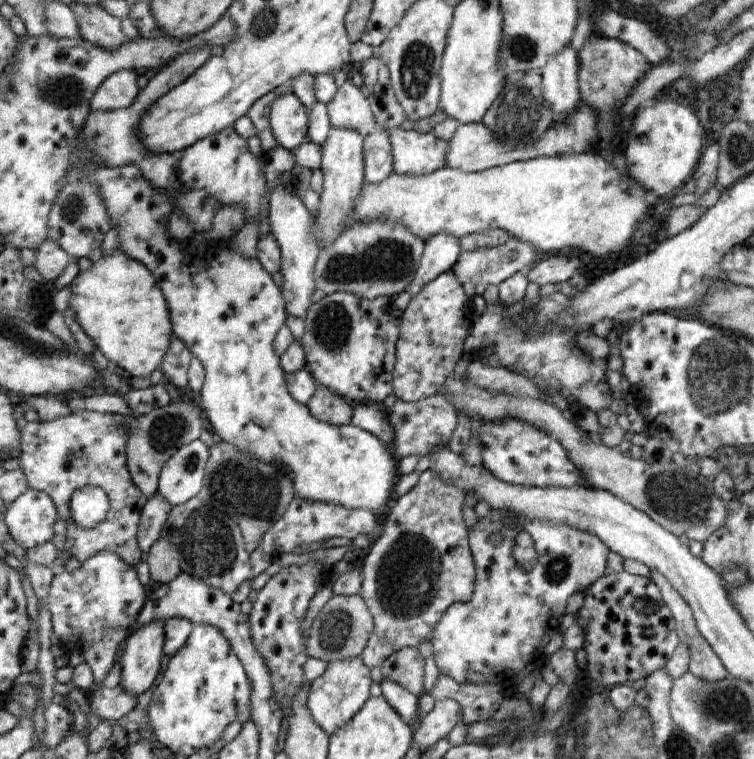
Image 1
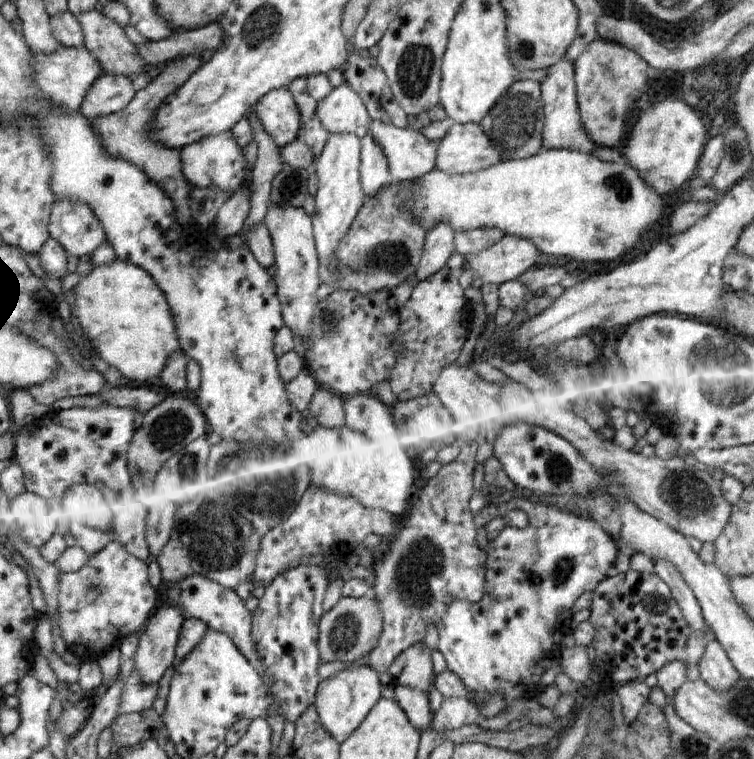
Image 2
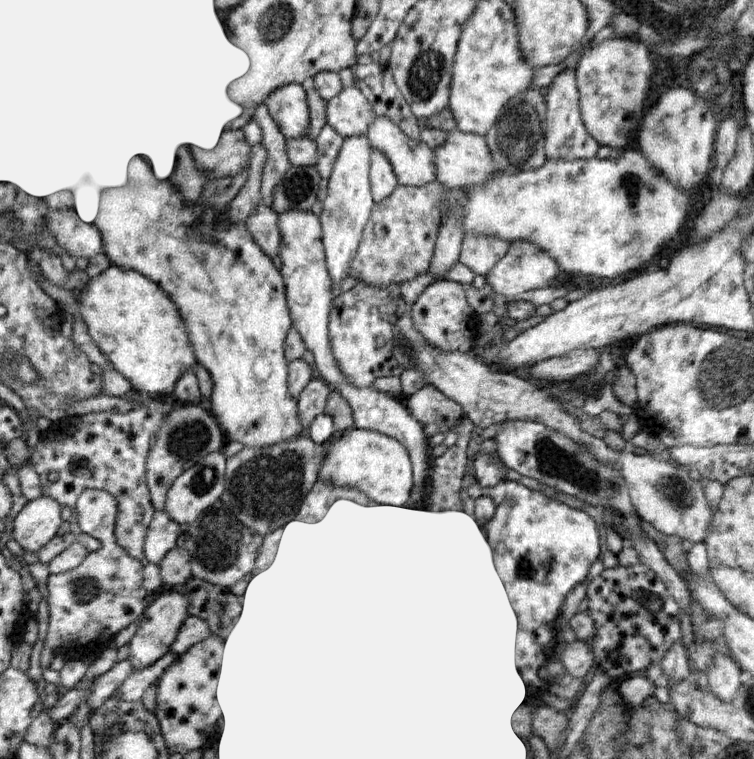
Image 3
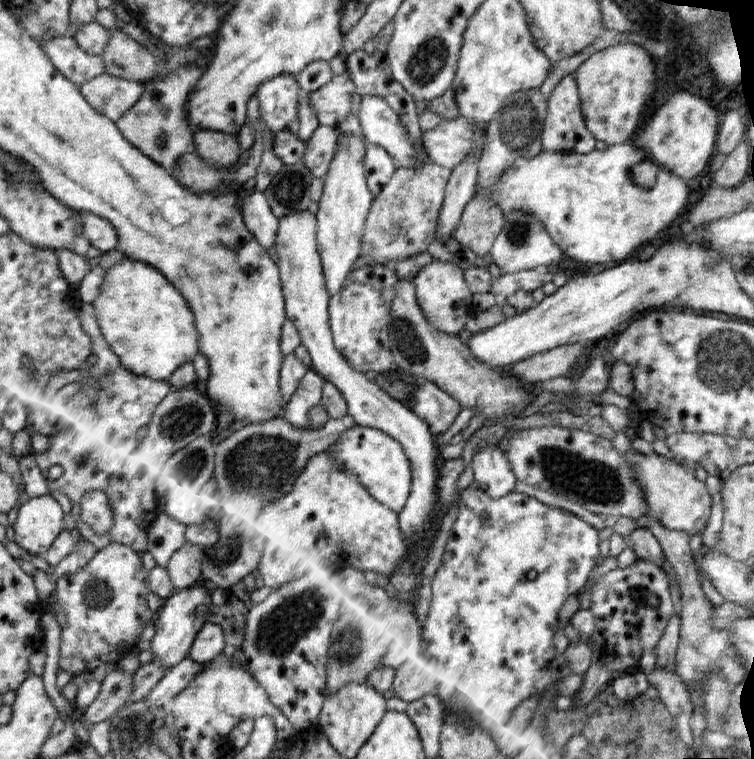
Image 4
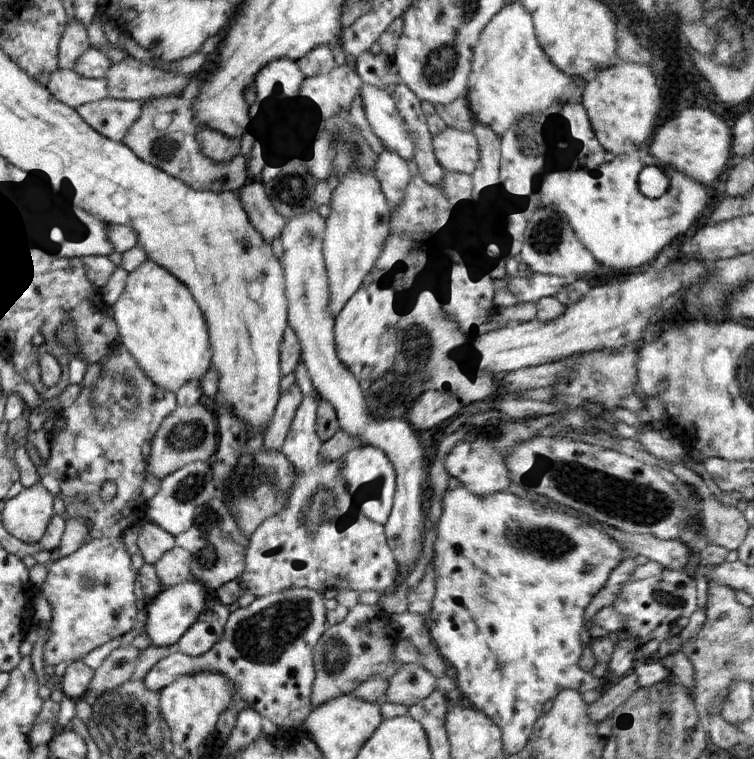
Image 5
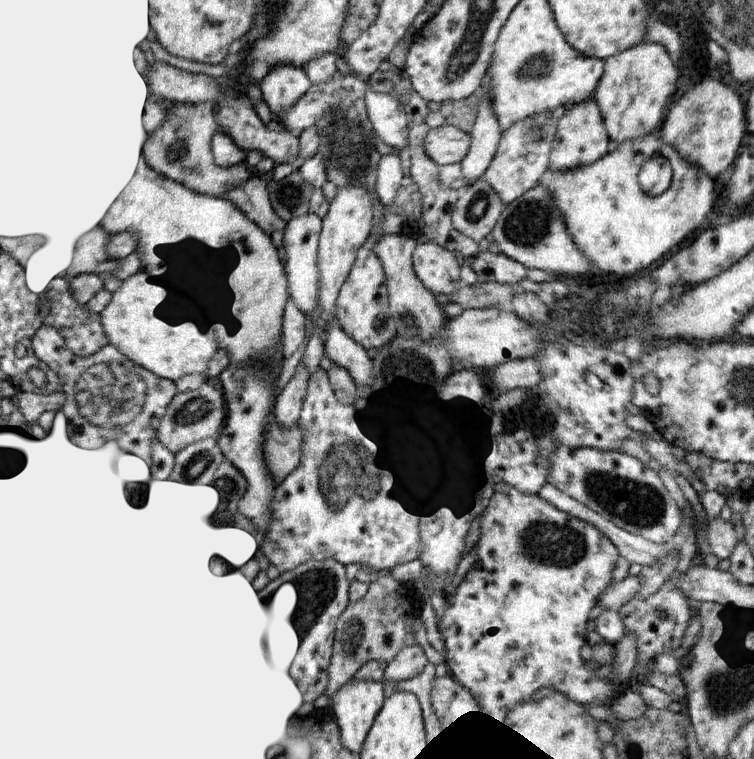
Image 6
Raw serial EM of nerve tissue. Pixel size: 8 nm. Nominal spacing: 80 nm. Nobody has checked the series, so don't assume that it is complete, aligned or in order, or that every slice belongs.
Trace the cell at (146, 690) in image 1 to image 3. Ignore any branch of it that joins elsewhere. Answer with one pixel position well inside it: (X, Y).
(158, 630)

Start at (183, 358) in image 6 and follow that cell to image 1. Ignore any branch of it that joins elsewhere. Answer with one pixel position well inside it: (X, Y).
(119, 303)

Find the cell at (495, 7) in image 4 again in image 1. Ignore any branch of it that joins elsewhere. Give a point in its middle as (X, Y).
(473, 78)

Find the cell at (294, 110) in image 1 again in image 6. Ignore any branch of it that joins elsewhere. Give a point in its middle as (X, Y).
(282, 86)

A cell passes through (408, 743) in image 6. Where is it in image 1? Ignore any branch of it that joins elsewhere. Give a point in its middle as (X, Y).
(361, 757)

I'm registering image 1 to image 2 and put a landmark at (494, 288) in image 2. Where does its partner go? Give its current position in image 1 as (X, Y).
(500, 287)

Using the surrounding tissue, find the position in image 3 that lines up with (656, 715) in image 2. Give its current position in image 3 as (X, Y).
(655, 712)

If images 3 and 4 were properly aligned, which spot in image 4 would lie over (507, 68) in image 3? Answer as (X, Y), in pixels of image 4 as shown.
(506, 58)

